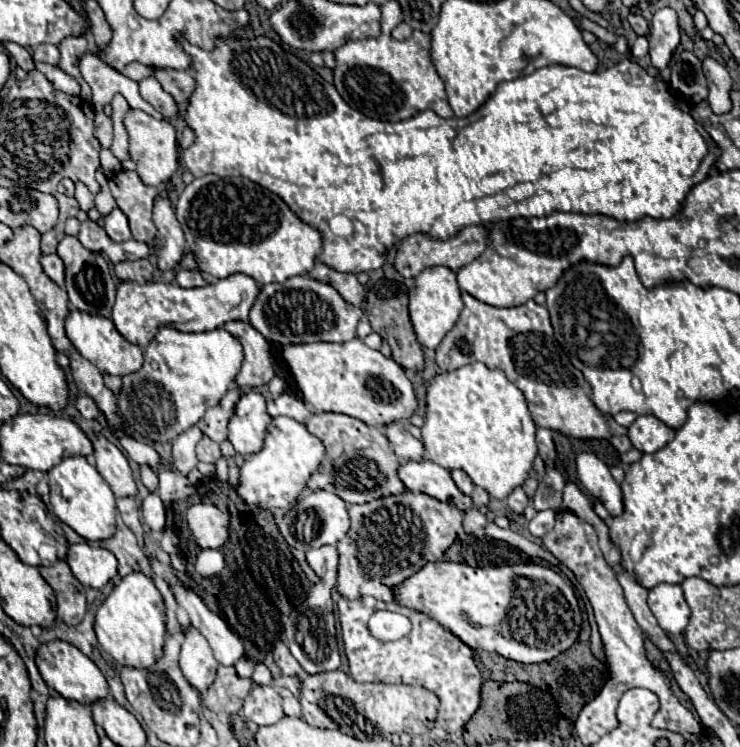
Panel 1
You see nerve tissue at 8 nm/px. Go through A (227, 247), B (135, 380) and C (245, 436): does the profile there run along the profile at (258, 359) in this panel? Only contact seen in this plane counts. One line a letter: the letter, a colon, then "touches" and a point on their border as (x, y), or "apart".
A: apart
B: touches (242, 350)
C: touches (249, 389)

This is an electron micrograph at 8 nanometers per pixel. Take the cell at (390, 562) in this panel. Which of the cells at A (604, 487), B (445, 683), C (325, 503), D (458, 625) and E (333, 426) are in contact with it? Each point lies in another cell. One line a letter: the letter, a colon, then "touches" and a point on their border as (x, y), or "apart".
A: apart
B: touches (366, 596)
C: touches (349, 527)
D: touches (414, 574)
E: touches (378, 498)

